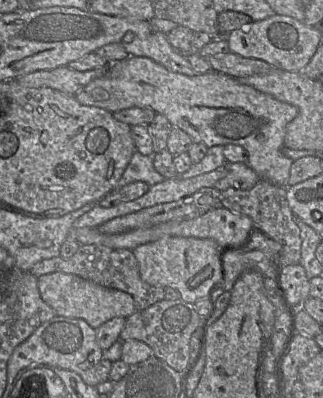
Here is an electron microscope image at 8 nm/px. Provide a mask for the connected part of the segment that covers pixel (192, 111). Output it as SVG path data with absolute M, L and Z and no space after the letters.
M128 56L110 64L104 75L89 82L74 97L81 105L102 108L110 113L133 107L150 108L155 113L164 115L173 127L186 132L193 143L204 144L208 148L227 144L239 145L247 151L247 164L261 179L287 187L293 160L282 153L282 148L286 127L298 115L298 108L258 91L235 77L214 70L188 76L173 72L150 58Z

